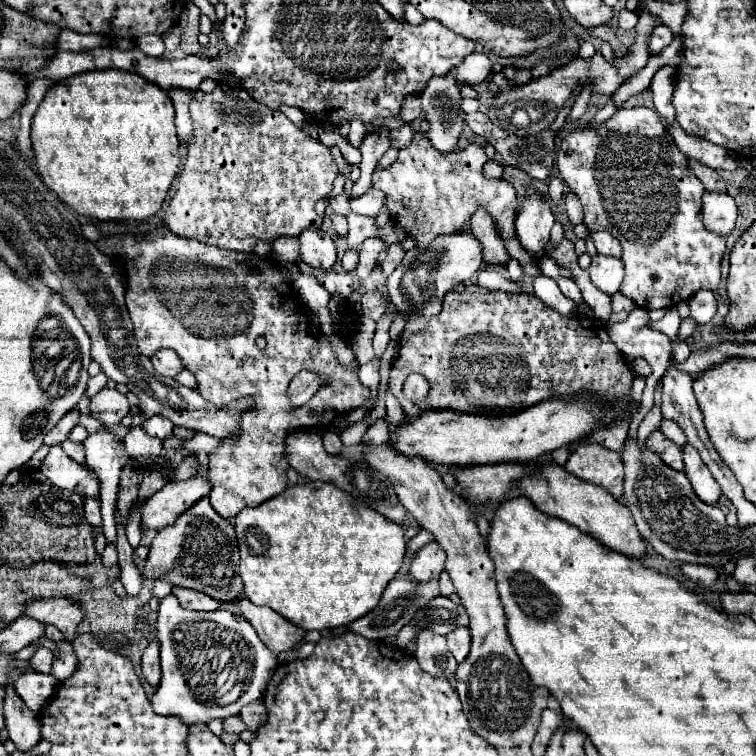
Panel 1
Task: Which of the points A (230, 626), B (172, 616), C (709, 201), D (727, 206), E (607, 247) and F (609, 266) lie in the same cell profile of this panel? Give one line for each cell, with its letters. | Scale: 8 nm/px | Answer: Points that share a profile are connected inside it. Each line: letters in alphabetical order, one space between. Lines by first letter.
A B
C D
E
F

